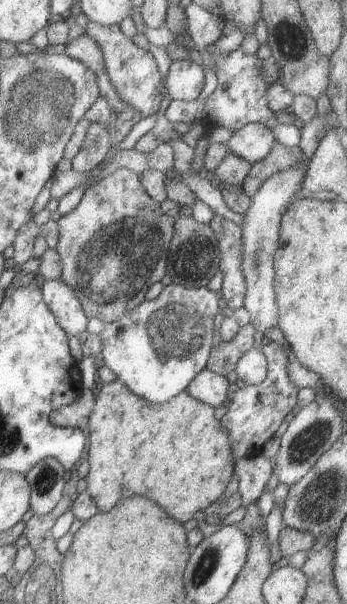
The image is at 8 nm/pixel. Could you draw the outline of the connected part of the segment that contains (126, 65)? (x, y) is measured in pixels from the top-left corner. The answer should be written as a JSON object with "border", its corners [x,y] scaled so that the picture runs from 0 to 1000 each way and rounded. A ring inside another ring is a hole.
{"border":[[[256,36],[251,45],[251,56],[274,63],[280,71],[291,73],[303,86],[303,98],[317,126],[343,151],[343,157],[383,174],[395,184],[406,184],[409,190],[435,194],[447,187],[458,187],[464,180],[464,166],[473,157],[470,134],[464,131],[464,114],[458,104],[447,98],[447,91],[429,83],[406,79],[360,51],[349,41],[305,43],[294,38]]]}

